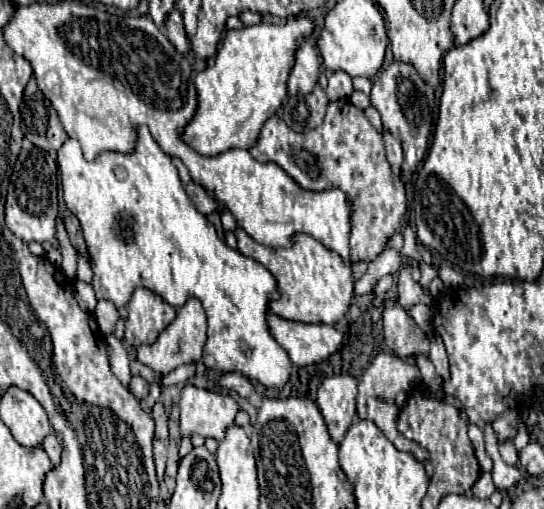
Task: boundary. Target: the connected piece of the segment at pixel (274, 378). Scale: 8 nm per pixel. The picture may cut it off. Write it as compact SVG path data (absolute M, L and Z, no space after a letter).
M138 128L138 146L132 154L100 152L92 162L82 156L80 144L72 138L58 150L58 172L62 180L64 202L68 210L80 220L84 242L94 270L92 288L98 300L110 300L116 308L126 306L134 288L142 286L162 296L174 308L184 306L190 298L198 298L208 316L208 342L202 362L206 368L222 372L238 372L264 388L284 388L292 374L292 360L286 350L274 340L268 326L270 302L280 298L274 276L256 260L242 256L228 248L216 234L214 226L200 214L184 192L178 170L172 158L162 152L150 132Z

